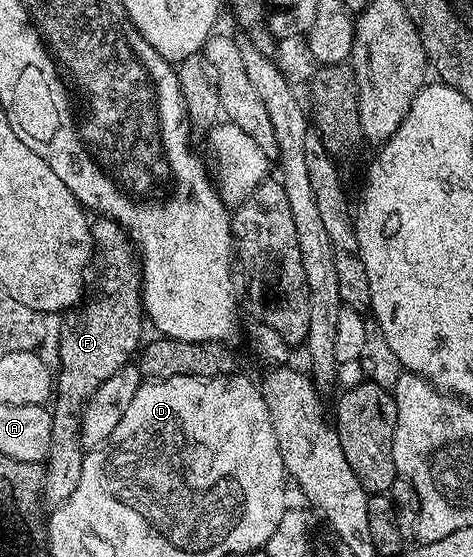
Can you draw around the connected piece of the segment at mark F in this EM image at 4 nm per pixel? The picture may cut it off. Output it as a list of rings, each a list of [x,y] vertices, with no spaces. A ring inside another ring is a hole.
[[[98,218],[92,224],[93,241],[96,258],[101,258],[101,292],[93,300],[64,312],[61,323],[61,336],[57,339],[57,359],[61,368],[55,371],[55,398],[51,403],[53,412],[53,428],[51,429],[51,449],[49,458],[45,460],[45,490],[43,499],[46,504],[58,505],[64,503],[71,493],[75,493],[75,485],[79,485],[79,473],[83,473],[83,461],[86,452],[81,446],[81,412],[85,403],[115,373],[120,367],[126,366],[129,359],[138,354],[141,339],[141,319],[143,323],[143,308],[141,306],[141,265],[135,250],[135,244],[124,228],[113,219]]]

